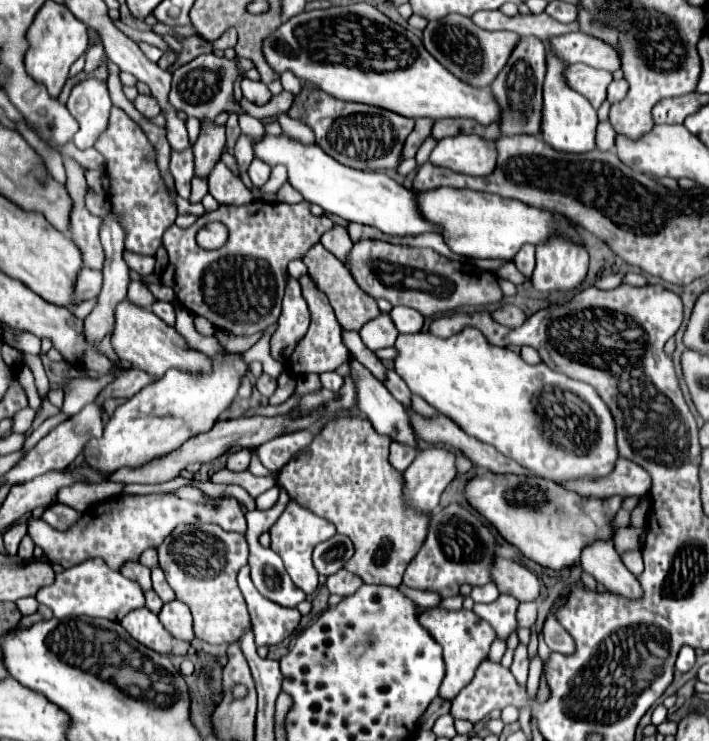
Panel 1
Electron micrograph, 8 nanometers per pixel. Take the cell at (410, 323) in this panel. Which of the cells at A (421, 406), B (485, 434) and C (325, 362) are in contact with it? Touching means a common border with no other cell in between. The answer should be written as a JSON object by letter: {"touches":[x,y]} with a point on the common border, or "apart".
{"A":"apart","B":{"touches":[410,333]},"C":"apart"}

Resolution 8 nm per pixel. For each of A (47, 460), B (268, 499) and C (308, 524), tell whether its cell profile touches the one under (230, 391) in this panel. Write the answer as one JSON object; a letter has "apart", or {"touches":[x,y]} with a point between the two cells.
{"A":{"touches":[93,437]},"B":"apart","C":"apart"}

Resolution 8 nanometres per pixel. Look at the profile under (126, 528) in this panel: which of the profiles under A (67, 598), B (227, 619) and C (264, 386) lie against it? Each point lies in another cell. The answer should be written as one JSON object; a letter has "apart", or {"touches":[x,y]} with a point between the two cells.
{"A":{"touches":[93,557]},"B":{"touches":[201,522]},"C":"apart"}

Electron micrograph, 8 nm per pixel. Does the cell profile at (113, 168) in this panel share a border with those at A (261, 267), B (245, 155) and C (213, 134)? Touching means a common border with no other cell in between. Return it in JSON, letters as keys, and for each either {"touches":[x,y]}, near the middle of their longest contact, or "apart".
{"A":{"touches":[164,233]},"B":"apart","C":"apart"}

